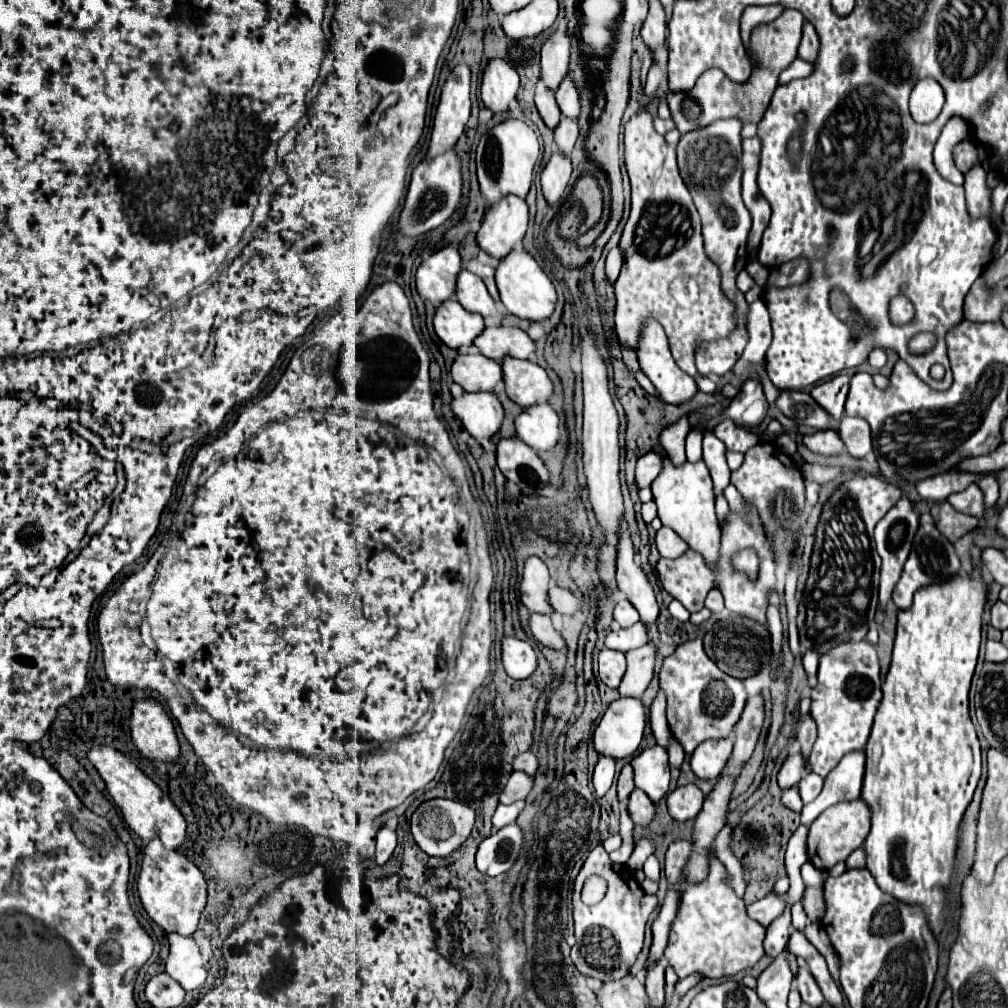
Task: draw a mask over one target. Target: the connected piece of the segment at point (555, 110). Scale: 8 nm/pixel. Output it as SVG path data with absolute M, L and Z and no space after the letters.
M537 82L537 88L535 88L535 106L539 110L539 116L543 118L545 126L555 130L555 126L559 124L559 106L555 102L555 94L551 90L547 90L543 86L543 82Z

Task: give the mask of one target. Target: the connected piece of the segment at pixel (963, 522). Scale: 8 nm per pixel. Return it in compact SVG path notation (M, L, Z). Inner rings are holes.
M937 502L931 508L931 516L935 520L935 526L941 534L945 534L945 538L949 542L957 542L963 534L967 534L969 530L975 530L979 524L979 518L975 516L967 516L961 514L957 510L953 510L951 506L947 506L947 502Z

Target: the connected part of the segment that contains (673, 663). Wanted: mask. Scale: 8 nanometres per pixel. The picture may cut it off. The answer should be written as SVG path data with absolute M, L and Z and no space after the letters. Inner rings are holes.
M687 640L663 660L659 684L667 694L667 722L687 754L709 738L727 738L743 712L747 692L741 680L723 674L703 650L703 640Z

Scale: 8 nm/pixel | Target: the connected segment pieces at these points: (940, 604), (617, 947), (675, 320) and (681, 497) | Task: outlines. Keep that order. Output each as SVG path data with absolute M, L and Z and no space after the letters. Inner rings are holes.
M973 568L969 574L959 572L947 582L917 590L911 608L899 610L893 658L881 686L883 700L877 708L865 748L867 762L861 798L873 812L871 832L865 840L867 870L887 894L903 902L921 904L935 934L939 934L945 924L945 888L953 872L959 822L981 776L981 750L969 718L967 696L979 654L985 602L987 584L983 572L981 568Z
M599 844L589 852L581 872L575 878L571 902L573 902L573 920L575 920L575 940L577 940L575 946L571 948L571 960L575 962L577 970L581 970L587 976L595 976L599 980L623 978L643 948L645 924L649 920L649 914L657 908L657 898L643 892L631 868L617 866L615 870L615 864L609 860L609 854ZM591 874L599 874L609 882L609 890L597 906L585 906L581 902L583 882ZM621 962L629 962L629 968L627 964Z
M639 108L625 124L623 144L625 144L625 168L631 180L631 214L619 240L619 248L623 252L623 268L619 278L613 284L615 298L619 296L619 310L615 308L615 332L619 340L627 342L631 348L637 348L637 334L639 334L641 320L645 316L655 318L665 328L677 366L685 370L689 376L695 376L697 342L723 338L735 328L733 304L721 292L719 268L707 258L703 250L699 214L693 206L687 186L679 176L675 148L671 148L665 142L665 138L655 132L651 120L653 120L651 114L645 108Z
M669 454L663 456L663 470L651 484L653 502L657 504L657 516L661 518L663 526L673 528L691 550L699 552L707 566L717 568L719 564L719 542L721 542L721 528L715 516L715 498L713 498L713 482L709 470L703 460L691 464L685 462L675 466Z

